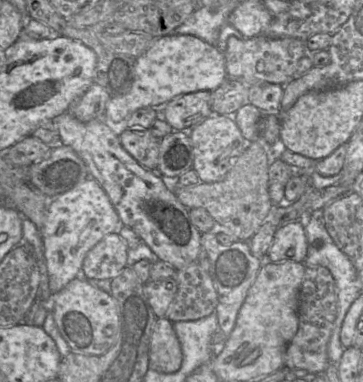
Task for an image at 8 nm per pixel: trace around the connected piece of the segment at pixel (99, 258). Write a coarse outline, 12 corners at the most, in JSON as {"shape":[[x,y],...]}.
{"shape":[[120,234],[87,252],[81,275],[112,280],[127,266]]}

